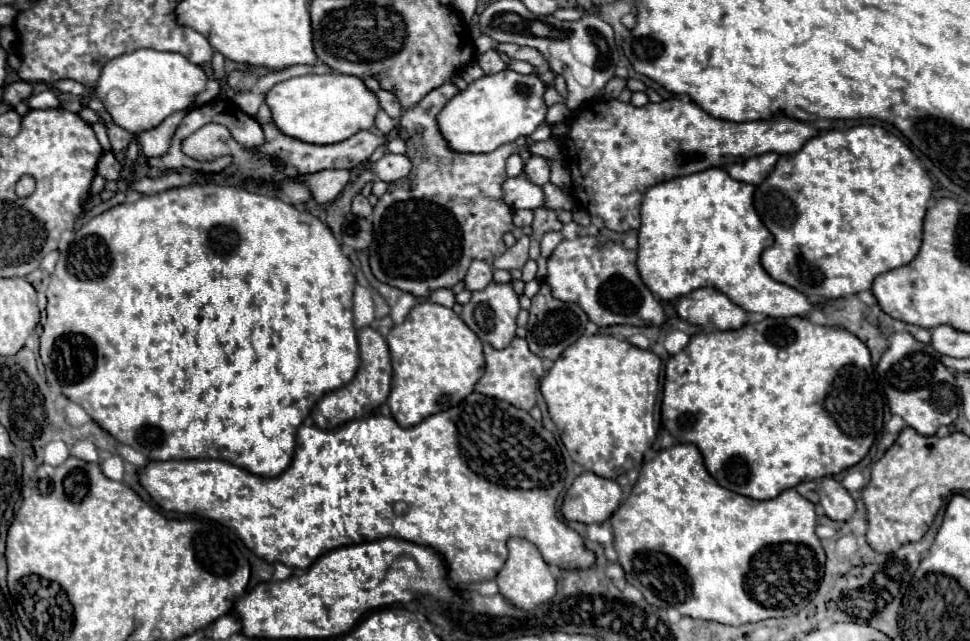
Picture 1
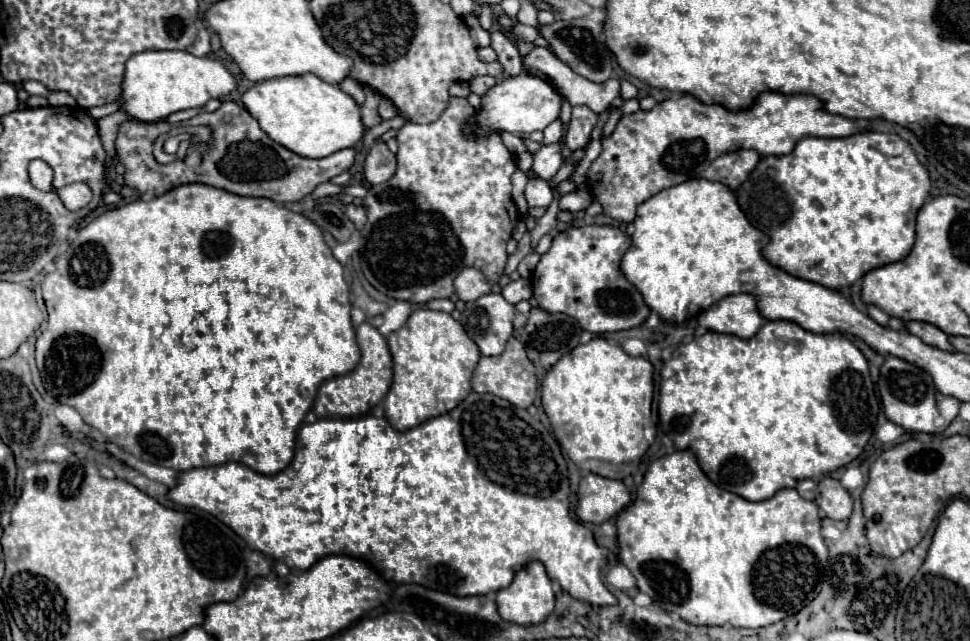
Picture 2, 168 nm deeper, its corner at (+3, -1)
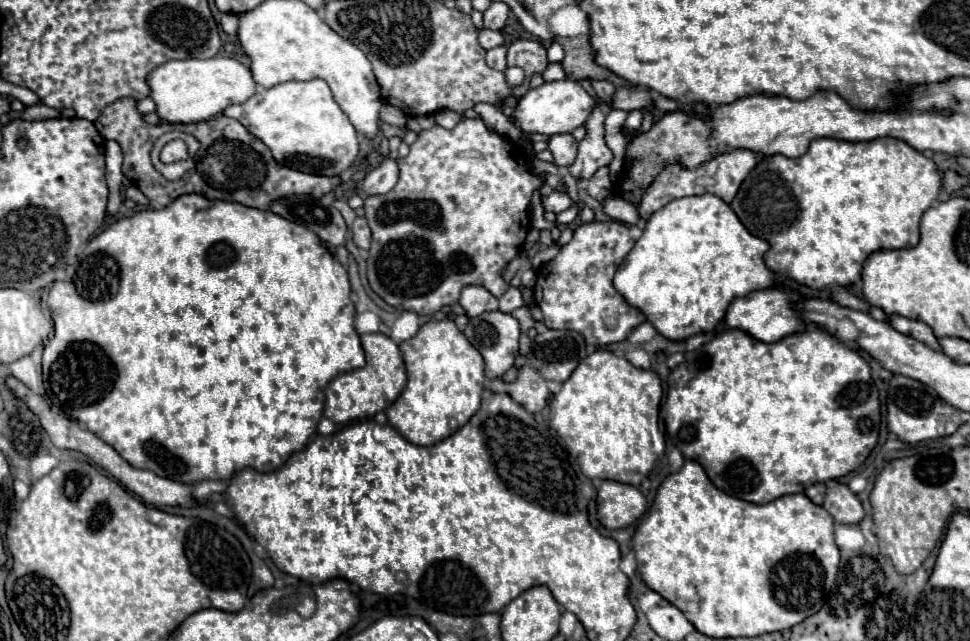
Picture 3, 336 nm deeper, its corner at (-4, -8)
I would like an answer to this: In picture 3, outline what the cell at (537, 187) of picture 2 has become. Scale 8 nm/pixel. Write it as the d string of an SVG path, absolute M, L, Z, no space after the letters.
M553 190L549 196L543 198L543 208L545 208L547 212L559 214L559 212L567 210L569 206L571 206L571 198L569 198L563 190Z

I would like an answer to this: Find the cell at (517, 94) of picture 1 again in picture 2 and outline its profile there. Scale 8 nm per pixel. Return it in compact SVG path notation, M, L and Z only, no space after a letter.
M522 73L516 77L506 77L502 83L494 85L484 97L482 97L482 109L478 115L470 121L480 133L494 133L494 131L508 131L520 137L528 137L536 129L544 129L552 121L560 117L564 97L556 91L556 87L540 77Z

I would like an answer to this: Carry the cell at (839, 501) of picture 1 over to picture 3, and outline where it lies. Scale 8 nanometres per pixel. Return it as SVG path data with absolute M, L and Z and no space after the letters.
M833 482L827 486L823 508L839 524L859 524L863 518L863 506L857 494L853 494L845 484Z

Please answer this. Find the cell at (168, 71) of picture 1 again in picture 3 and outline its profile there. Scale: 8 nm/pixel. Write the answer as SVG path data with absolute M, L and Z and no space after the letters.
M215 56L209 60L167 60L147 74L147 86L151 90L149 96L157 104L159 118L171 124L209 120L219 116L223 108L249 100L257 90L249 68L227 56Z

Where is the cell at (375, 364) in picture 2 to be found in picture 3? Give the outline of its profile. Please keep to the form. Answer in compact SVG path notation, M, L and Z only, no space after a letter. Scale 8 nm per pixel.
M363 334L361 346L367 356L363 368L339 374L325 390L325 418L335 424L347 424L353 420L371 420L377 412L387 410L403 392L407 376L399 346L385 334Z

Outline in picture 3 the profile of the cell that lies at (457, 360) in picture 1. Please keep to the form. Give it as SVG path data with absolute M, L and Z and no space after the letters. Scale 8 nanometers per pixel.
M431 320L419 328L419 332L411 338L399 344L399 350L405 360L407 368L407 386L401 392L401 396L385 410L389 424L411 444L427 446L443 440L443 436L449 436L451 432L459 430L477 410L481 402L481 394L485 388L485 374L483 374L483 358L481 354L471 346L471 342L465 338L465 334L455 326L453 320Z

